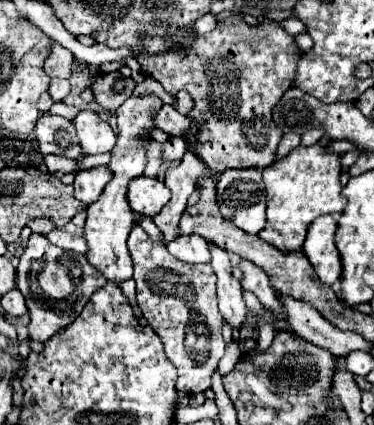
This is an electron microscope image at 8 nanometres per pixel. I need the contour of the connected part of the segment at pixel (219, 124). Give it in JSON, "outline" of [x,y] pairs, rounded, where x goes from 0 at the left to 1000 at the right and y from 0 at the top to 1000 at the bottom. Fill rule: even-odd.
{"outline":[[[626,38],[588,47],[583,66],[572,66],[561,85],[524,85],[513,108],[497,118],[455,118],[417,132],[385,127],[369,132],[369,146],[385,155],[396,179],[439,202],[444,216],[471,221],[487,207],[508,216],[519,235],[513,264],[540,259],[540,292],[567,296],[567,339],[545,339],[540,348],[540,367],[561,367],[551,391],[572,405],[599,405],[610,395],[711,395],[738,376],[738,348],[749,339],[754,311],[727,282],[727,254],[738,249],[743,231],[781,202],[802,127],[807,122],[791,108],[786,85],[770,80],[754,56],[743,61],[738,47],[706,42],[701,56],[663,61],[647,42]]]}

